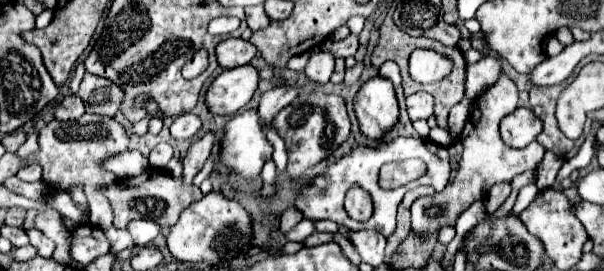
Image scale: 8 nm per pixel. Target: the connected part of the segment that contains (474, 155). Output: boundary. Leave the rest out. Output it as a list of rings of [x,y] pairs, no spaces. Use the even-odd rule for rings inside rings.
[[[500,74],[496,84],[486,88],[474,100],[474,110],[470,114],[470,120],[466,120],[466,126],[458,136],[460,144],[462,144],[462,158],[458,162],[458,172],[456,172],[454,180],[442,192],[416,198],[412,208],[410,208],[410,212],[412,212],[412,232],[418,238],[426,240],[426,238],[438,234],[444,226],[454,226],[458,216],[470,204],[474,204],[476,200],[482,200],[496,182],[510,182],[514,176],[524,174],[526,170],[536,170],[540,166],[540,162],[544,158],[544,148],[538,142],[532,142],[524,150],[514,150],[514,148],[506,146],[500,138],[500,130],[498,130],[500,120],[506,114],[514,112],[516,106],[518,106],[518,90],[516,90],[516,84],[506,74]],[[430,200],[442,200],[442,208],[446,208],[446,216],[442,216],[440,220],[424,218],[424,206],[430,204]]]

